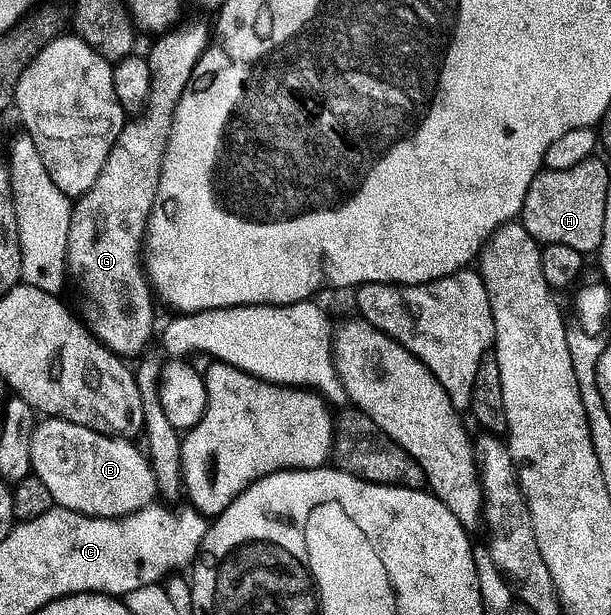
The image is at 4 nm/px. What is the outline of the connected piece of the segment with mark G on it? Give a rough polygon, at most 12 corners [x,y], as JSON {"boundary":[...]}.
{"boundary":[[186,22],[146,57],[148,106],[72,211],[68,269],[113,354],[152,342],[142,269],[178,106],[210,45]]}

